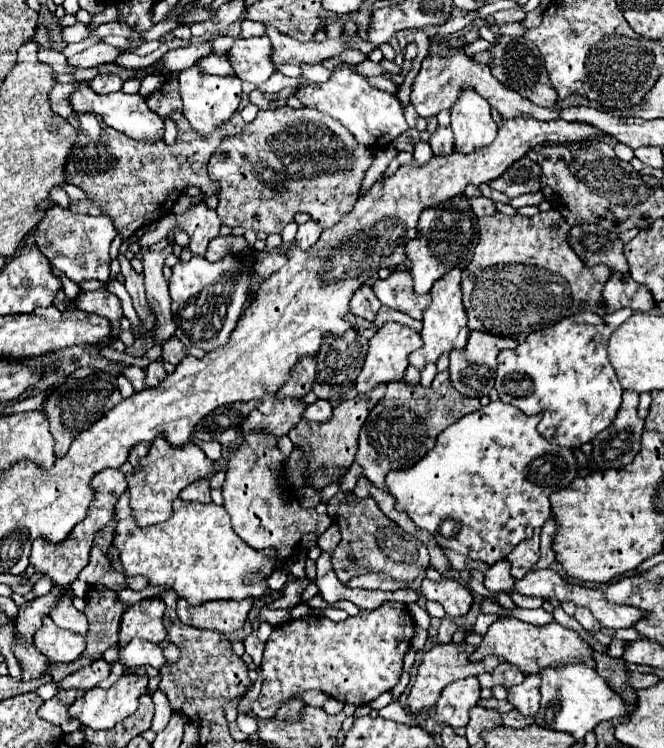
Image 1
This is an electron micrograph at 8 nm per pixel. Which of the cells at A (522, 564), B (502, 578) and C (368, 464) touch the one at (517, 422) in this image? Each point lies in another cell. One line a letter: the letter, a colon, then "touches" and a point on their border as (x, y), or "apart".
A: touches (522, 541)
B: touches (498, 561)
C: touches (429, 450)

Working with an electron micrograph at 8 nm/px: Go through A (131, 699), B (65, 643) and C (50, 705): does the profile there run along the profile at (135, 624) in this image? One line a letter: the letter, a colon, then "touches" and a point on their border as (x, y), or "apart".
A: apart
B: apart
C: apart

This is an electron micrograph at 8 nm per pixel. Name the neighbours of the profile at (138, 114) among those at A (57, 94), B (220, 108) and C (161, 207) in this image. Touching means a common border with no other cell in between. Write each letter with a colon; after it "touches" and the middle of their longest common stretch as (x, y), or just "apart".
A: touches (73, 94)
B: apart
C: touches (117, 130)

